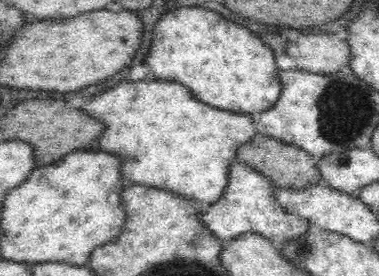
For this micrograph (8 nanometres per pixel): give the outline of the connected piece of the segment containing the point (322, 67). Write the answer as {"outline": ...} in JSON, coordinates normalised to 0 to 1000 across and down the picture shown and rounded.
{"outline":[[[813,123],[792,130],[757,167],[757,196],[781,217],[781,250],[828,268],[887,268],[900,246],[921,239],[926,181],[918,149],[887,138],[887,123]]]}

